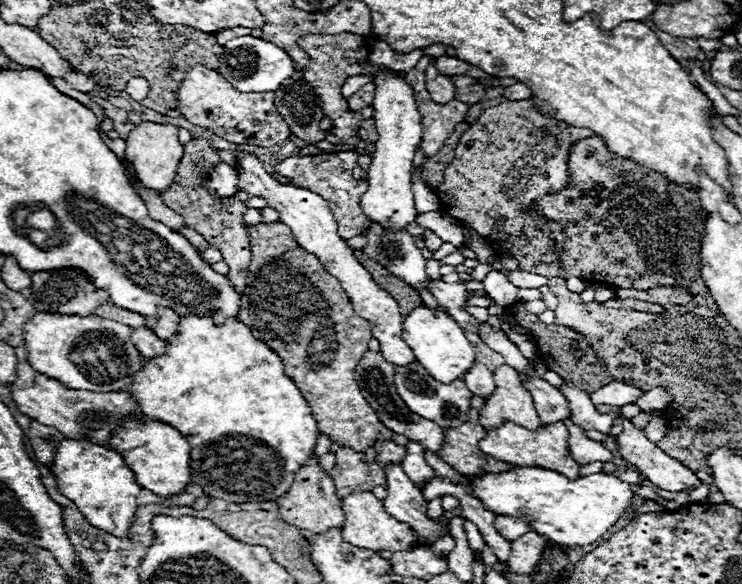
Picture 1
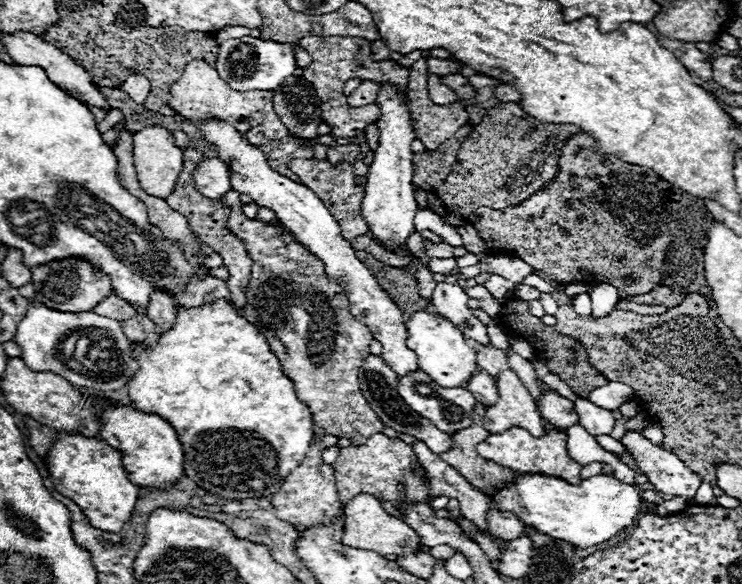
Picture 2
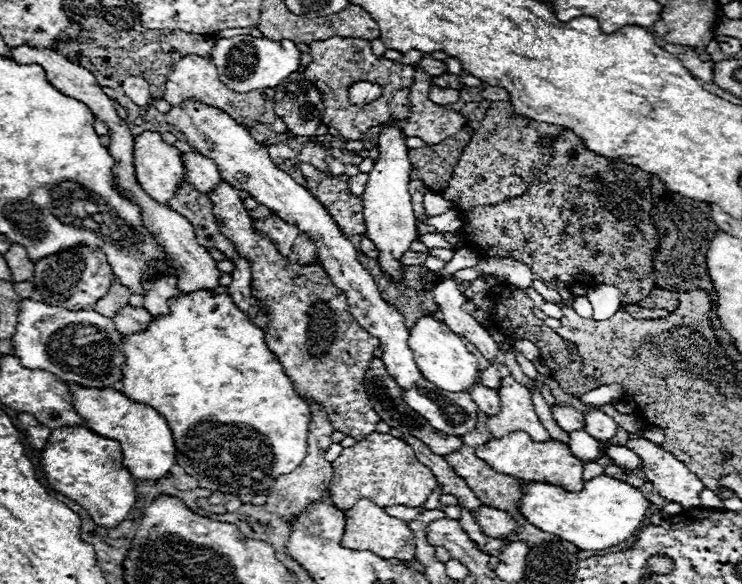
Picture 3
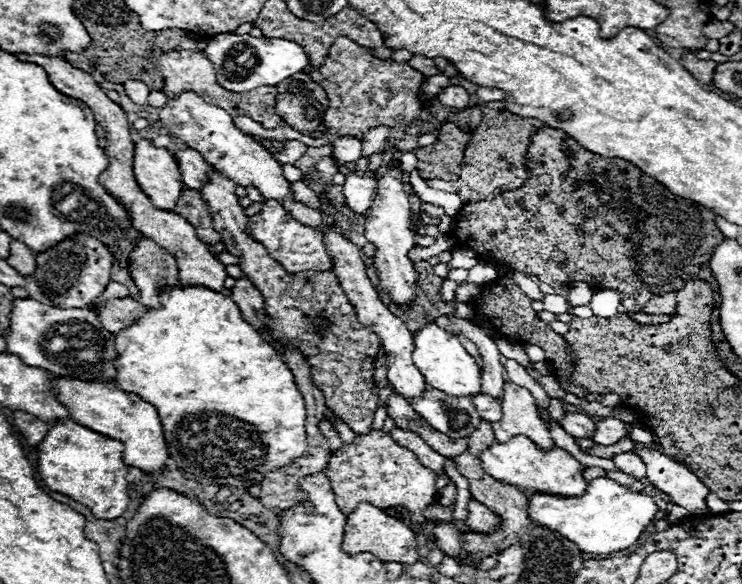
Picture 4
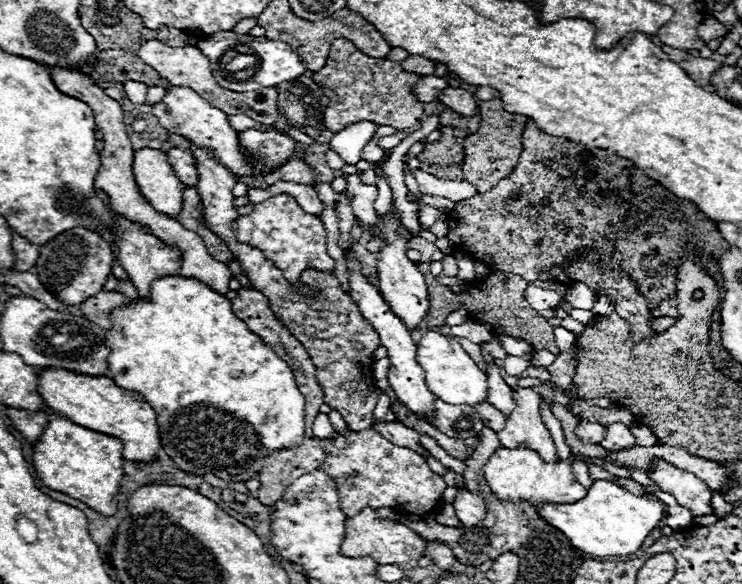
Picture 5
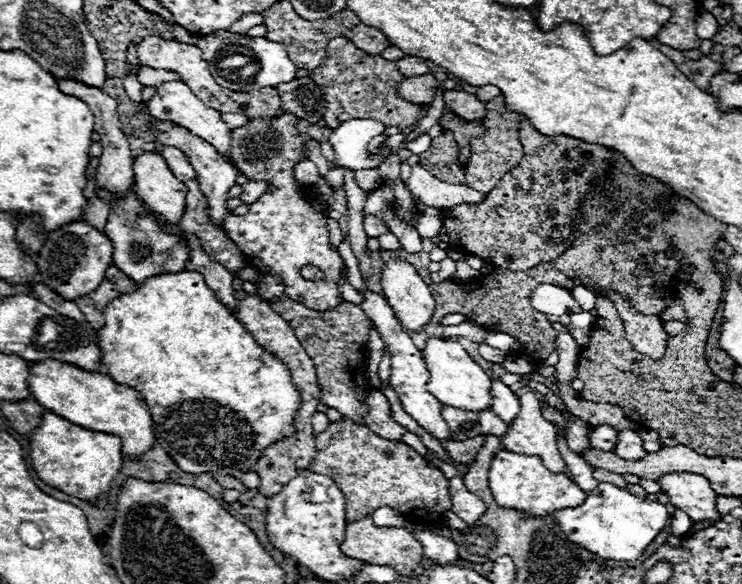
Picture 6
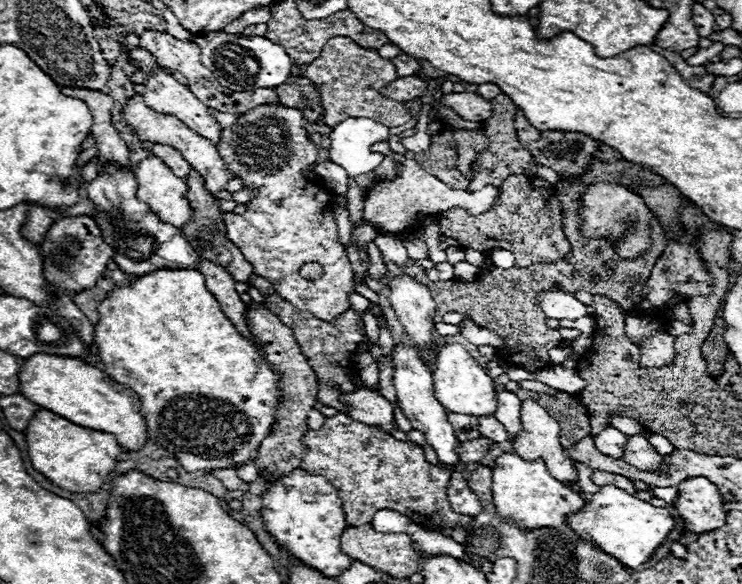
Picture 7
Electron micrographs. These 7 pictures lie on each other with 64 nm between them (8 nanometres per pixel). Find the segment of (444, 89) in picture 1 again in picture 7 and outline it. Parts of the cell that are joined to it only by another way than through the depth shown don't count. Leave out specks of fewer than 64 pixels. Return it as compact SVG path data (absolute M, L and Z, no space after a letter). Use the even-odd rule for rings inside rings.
M452 92L452 94L446 94L442 98L442 102L446 106L454 108L454 112L458 112L458 116L462 116L464 120L470 120L470 122L484 122L492 114L490 102L482 100L482 96L478 96L474 92Z

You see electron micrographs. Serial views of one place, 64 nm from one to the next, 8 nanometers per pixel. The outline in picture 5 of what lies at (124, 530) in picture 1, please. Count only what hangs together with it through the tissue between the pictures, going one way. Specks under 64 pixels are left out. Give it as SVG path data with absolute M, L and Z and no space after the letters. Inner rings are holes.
M50 416L46 432L34 444L34 468L38 478L52 490L68 494L102 516L114 516L120 508L120 480L124 476L122 464L122 440L108 434L98 434L84 426L78 426L62 416Z

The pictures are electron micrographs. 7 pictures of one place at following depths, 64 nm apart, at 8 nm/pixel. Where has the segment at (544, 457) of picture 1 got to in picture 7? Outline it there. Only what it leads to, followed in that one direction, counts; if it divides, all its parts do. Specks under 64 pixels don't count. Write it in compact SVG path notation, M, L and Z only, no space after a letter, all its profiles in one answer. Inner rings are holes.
M502 452L494 460L492 468L492 494L494 504L500 512L500 516L512 516L516 522L520 522L522 528L538 528L538 526L550 526L558 530L566 530L564 516L568 512L576 512L584 506L584 500L578 492L574 492L570 486L562 484L550 472L546 470L544 462L538 460L522 460L518 454Z

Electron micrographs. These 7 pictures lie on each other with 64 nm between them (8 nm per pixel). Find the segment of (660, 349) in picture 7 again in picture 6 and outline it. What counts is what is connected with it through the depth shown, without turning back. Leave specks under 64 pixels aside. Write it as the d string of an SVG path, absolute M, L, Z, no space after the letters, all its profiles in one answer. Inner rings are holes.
M614 290L598 293L597 296L610 298L614 302L614 306L624 322L625 338L630 340L630 344L634 348L638 348L638 352L654 356L654 358L662 356L668 334L662 330L662 322L658 316L638 312L624 299L624 296L620 296Z

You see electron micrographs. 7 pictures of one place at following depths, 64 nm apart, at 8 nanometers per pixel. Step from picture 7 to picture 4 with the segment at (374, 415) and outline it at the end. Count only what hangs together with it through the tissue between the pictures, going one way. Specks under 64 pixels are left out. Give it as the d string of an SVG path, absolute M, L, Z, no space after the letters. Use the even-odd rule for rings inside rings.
M394 430L394 440L398 440L398 444L410 448L418 460L422 460L422 464L426 464L426 468L430 468L436 474L444 474L444 456L440 456L438 452L434 452L422 438L414 436L412 432L402 432L402 430Z

